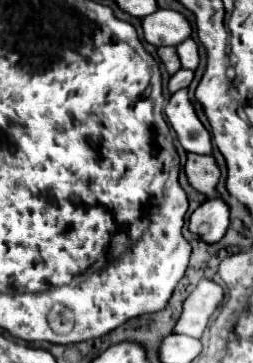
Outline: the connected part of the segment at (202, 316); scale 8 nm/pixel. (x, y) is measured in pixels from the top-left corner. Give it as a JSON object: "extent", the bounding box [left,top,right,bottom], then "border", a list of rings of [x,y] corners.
{"extent":[173,278,223,338],"border":[[[203,278],[197,284],[197,288],[187,296],[181,318],[173,332],[201,338],[211,314],[217,310],[221,300],[223,300],[223,288],[215,280]]]}

